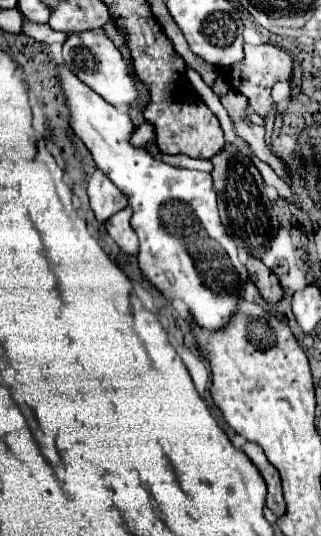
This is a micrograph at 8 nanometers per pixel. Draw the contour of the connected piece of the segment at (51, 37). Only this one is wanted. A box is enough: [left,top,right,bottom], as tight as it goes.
[21,20,67,44]

